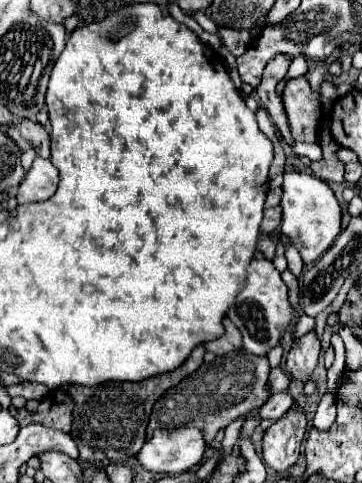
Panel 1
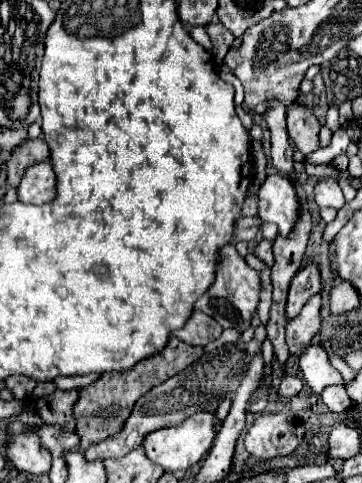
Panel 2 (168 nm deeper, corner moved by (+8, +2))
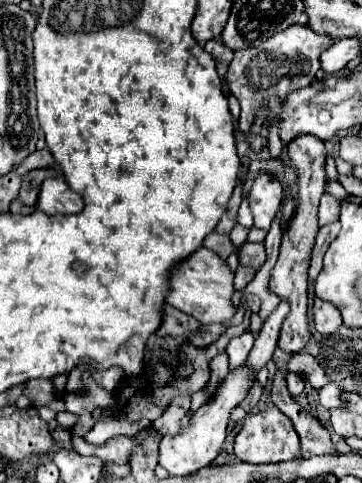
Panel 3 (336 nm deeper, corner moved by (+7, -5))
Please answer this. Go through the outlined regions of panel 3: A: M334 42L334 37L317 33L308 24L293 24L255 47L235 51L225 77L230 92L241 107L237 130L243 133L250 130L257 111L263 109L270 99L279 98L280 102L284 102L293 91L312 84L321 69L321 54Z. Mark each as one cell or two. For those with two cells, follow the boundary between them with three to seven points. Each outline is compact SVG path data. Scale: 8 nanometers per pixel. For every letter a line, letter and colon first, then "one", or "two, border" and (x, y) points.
A: one

